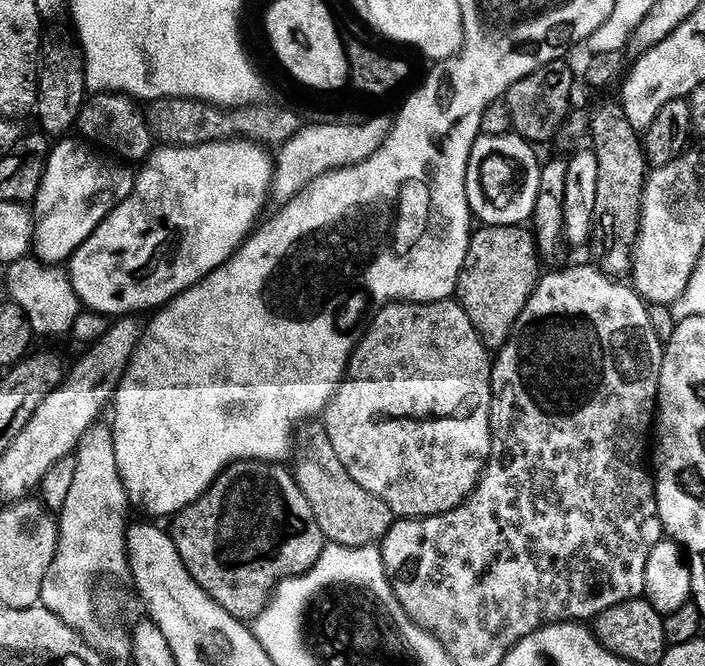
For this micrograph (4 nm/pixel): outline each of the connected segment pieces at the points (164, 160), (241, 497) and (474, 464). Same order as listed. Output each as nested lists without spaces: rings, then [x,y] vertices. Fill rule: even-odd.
[[[248,138],[226,139],[210,141],[209,144],[190,145],[188,147],[160,146],[153,151],[147,160],[143,161],[141,172],[135,173],[136,185],[132,196],[126,198],[118,205],[114,212],[108,215],[94,230],[94,234],[73,255],[70,259],[70,275],[74,290],[77,292],[81,305],[92,312],[101,312],[104,316],[111,318],[124,318],[129,314],[140,314],[147,308],[159,309],[161,306],[176,299],[180,293],[191,288],[199,280],[209,276],[216,268],[221,268],[227,260],[232,259],[240,250],[240,245],[248,239],[250,233],[257,227],[256,219],[264,208],[264,203],[270,200],[272,191],[272,177],[274,169],[273,157],[268,157],[269,149],[253,142]]]
[[[240,460],[230,465],[229,468],[225,468],[220,473],[220,477],[189,508],[176,513],[171,521],[173,524],[172,528],[170,527],[170,535],[174,546],[178,546],[178,554],[182,554],[182,562],[186,570],[190,570],[198,586],[202,586],[202,590],[206,590],[206,594],[210,594],[210,598],[218,602],[218,606],[225,608],[234,618],[245,622],[255,621],[256,617],[263,614],[264,609],[268,607],[269,600],[272,599],[283,580],[291,580],[294,576],[302,576],[310,571],[322,557],[326,545],[322,526],[318,526],[318,518],[314,518],[314,510],[310,510],[310,502],[306,502],[306,494],[302,494],[302,490],[296,484],[295,475],[289,469],[287,472],[284,467],[283,463],[270,460]]]
[[[455,299],[435,300],[433,304],[406,304],[397,302],[389,304],[376,314],[376,319],[368,325],[367,332],[360,337],[360,343],[356,345],[352,353],[352,363],[348,365],[348,375],[340,384],[336,397],[328,403],[323,413],[323,431],[326,433],[328,443],[332,445],[334,454],[338,458],[341,468],[344,468],[362,486],[362,490],[370,490],[386,506],[390,506],[393,517],[415,518],[444,515],[461,507],[469,496],[479,486],[480,478],[487,468],[488,460],[492,454],[492,369],[493,357],[490,349],[484,345],[482,338],[474,330],[474,322],[466,314],[466,310]]]

